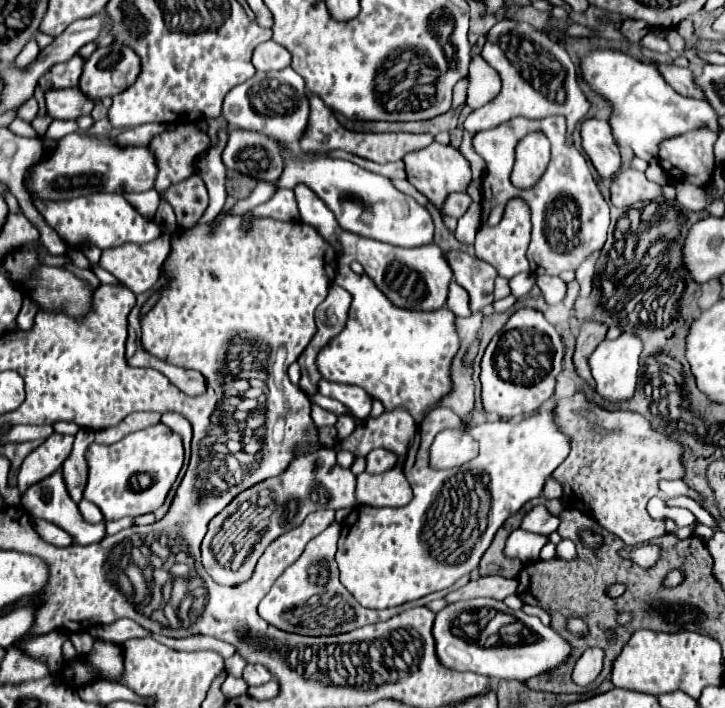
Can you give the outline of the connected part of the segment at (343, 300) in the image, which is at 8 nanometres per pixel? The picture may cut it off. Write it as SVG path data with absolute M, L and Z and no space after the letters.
M338 285L330 287L330 295L324 299L324 303L318 305L318 311L316 311L318 333L314 335L314 339L310 341L310 345L306 349L322 351L322 347L326 347L328 341L344 329L350 303L352 303L352 297L346 289L342 289Z

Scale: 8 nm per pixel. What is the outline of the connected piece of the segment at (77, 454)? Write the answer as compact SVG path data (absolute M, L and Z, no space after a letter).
M80 429L72 447L70 457L64 461L62 469L64 469L64 481L68 487L70 497L74 499L74 503L78 503L82 499L84 487L86 487L86 477L88 477L88 463L86 463L86 449L90 447L90 443L94 441L94 431L90 429Z

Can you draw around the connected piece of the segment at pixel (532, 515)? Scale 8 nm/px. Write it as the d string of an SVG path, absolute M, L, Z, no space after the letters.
M536 505L522 519L522 529L532 531L532 533L542 533L542 535L554 533L558 529L558 525L560 525L560 519L556 515L552 515L544 505Z

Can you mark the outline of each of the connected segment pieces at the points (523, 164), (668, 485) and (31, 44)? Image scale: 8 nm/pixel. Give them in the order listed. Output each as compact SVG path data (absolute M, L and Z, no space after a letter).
M542 133L528 135L526 141L518 145L518 159L512 171L512 183L518 189L534 187L546 173L550 161L550 141Z
M662 481L662 483L660 483L660 491L662 491L662 495L666 495L666 497L676 497L676 495L690 497L690 499L694 499L700 507L704 507L704 497L702 497L698 491L694 491L692 487L688 487L686 483L682 483L682 481Z
M30 39L30 41L24 45L24 49L16 55L16 59L14 59L12 65L18 67L18 69L22 69L22 67L26 67L36 55L38 55L38 45L36 45L34 39Z

